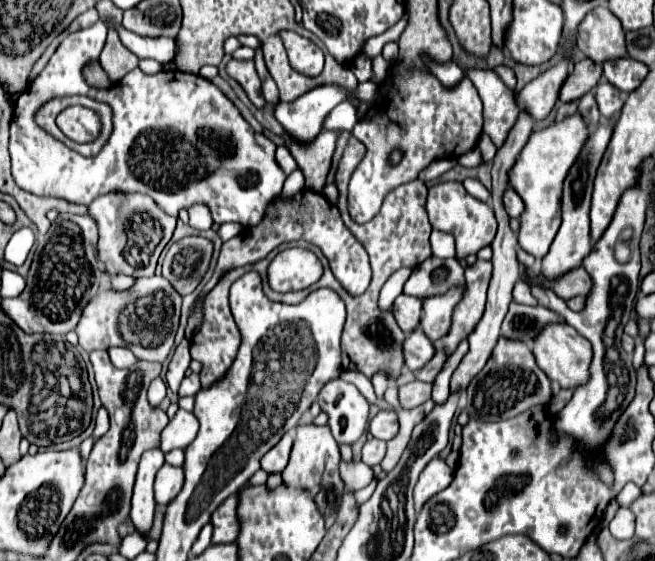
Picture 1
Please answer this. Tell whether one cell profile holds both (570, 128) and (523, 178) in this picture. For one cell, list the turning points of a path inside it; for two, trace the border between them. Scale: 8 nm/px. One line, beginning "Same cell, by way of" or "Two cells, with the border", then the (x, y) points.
Same cell, by way of (548, 157)

